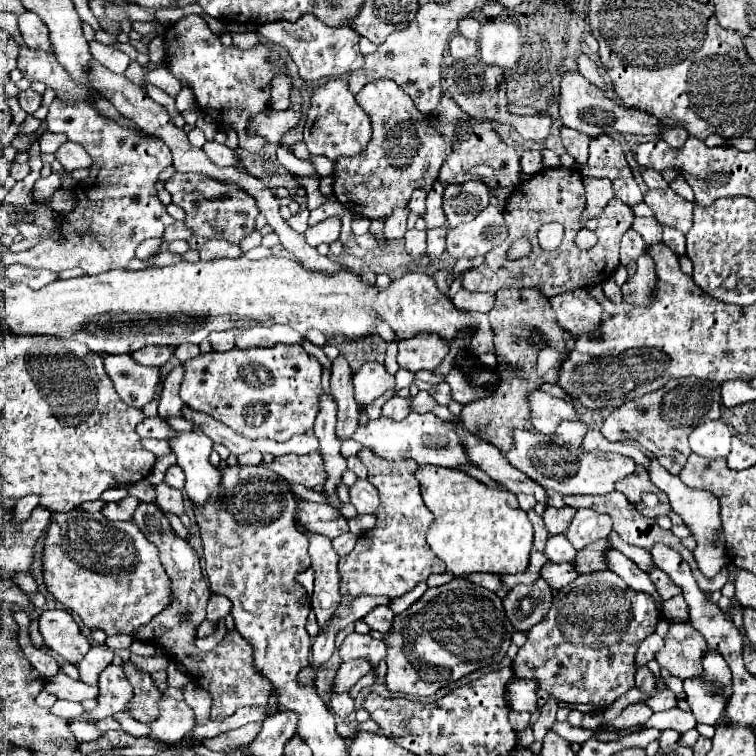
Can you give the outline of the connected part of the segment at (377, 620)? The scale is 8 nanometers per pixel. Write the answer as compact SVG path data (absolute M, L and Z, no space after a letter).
M375 607L371 613L367 613L367 617L363 617L363 621L371 627L381 631L383 635L387 635L391 631L391 621L393 621L395 613L389 607Z

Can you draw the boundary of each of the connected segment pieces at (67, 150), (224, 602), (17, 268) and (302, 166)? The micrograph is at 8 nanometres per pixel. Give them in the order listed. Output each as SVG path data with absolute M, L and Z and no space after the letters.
M67 141L59 147L59 151L55 151L55 157L57 161L67 169L67 171L73 171L73 169L79 169L79 167L91 167L91 157L87 155L87 151L83 151L77 143L73 141Z
M213 593L207 605L207 621L211 621L215 627L219 625L221 619L225 619L231 613L231 601L223 595Z
M9 265L7 267L7 277L11 281L25 283L31 289L41 289L41 287L49 285L51 281L55 281L57 273L53 273L53 271L37 271L37 269L25 267L25 265Z
M283 147L277 149L277 163L283 165L289 173L295 173L295 175L315 175L315 169L309 161L303 161L303 159L297 159L293 155L293 151L287 151Z

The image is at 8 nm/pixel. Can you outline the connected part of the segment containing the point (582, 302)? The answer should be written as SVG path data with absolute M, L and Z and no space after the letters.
M575 289L555 295L551 297L551 307L557 313L559 325L567 329L573 337L579 337L581 333L595 335L597 325L601 323L603 309L597 299L589 295L587 289Z

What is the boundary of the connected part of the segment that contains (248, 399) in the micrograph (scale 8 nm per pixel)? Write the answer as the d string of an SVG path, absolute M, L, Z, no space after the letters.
M275 345L271 349L231 349L225 353L215 353L213 357L193 357L183 367L183 381L179 395L189 409L207 413L217 421L231 427L235 433L247 439L275 439L287 441L293 435L307 433L319 413L321 397L321 375L323 367L317 357L303 351L301 345Z

